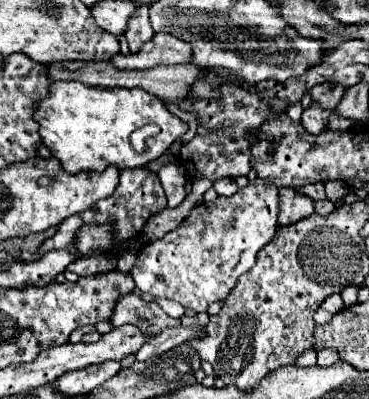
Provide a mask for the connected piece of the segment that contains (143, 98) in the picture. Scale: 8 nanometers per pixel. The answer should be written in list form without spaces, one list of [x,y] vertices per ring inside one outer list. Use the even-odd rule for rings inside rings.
[[[54,81],[50,85],[48,97],[42,99],[42,103],[38,103],[34,109],[34,119],[40,125],[38,133],[42,143],[68,173],[104,171],[108,165],[116,165],[118,169],[144,167],[158,159],[188,129],[186,123],[172,115],[158,97],[146,91],[90,87],[80,81]],[[146,123],[156,123],[160,133],[148,137],[146,149],[136,153],[128,137]]]

